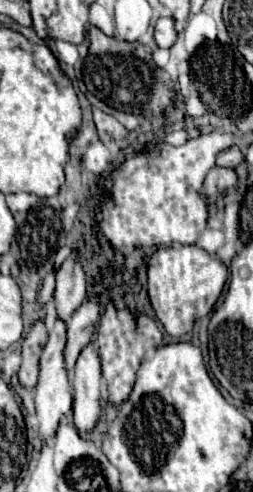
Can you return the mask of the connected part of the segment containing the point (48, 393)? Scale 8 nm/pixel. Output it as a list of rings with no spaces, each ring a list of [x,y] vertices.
[[[56,318],[52,328],[48,330],[48,344],[42,350],[40,358],[40,378],[34,394],[36,402],[36,416],[40,422],[40,438],[46,442],[56,434],[56,426],[64,414],[64,410],[72,408],[72,394],[70,394],[70,384],[68,384],[68,372],[64,368],[64,346],[66,346],[66,324]]]

